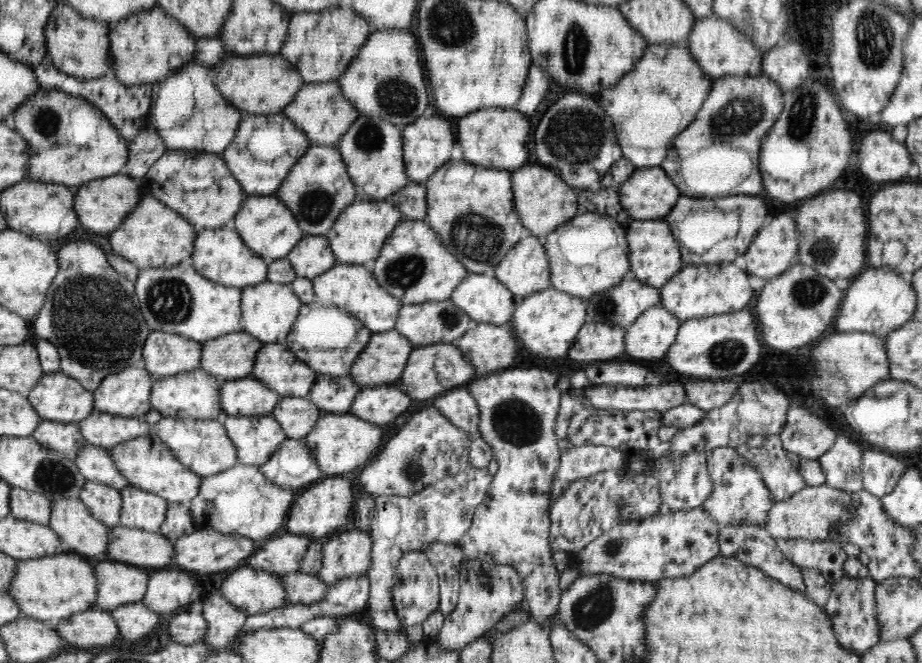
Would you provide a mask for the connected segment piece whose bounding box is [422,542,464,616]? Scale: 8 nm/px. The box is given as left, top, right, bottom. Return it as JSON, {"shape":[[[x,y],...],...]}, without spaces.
{"shape":[[[434,542],[423,550],[439,576],[439,610],[449,615],[457,605],[460,591],[460,566],[463,551],[456,543]]]}

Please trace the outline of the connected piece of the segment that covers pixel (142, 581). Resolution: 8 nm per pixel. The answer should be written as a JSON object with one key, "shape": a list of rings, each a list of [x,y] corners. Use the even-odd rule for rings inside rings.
{"shape":[[[110,560],[96,562],[94,566],[98,582],[95,608],[112,611],[144,599],[149,582],[146,570]]]}

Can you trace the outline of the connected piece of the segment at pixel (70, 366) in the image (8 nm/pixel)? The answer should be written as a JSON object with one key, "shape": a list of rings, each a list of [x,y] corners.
{"shape":[[[70,242],[58,252],[58,272],[46,290],[46,298],[38,316],[30,322],[36,336],[50,341],[60,355],[60,368],[69,377],[81,382],[91,393],[103,378],[142,363],[142,348],[151,333],[139,306],[135,283],[118,274],[108,263],[106,252],[90,242]]]}

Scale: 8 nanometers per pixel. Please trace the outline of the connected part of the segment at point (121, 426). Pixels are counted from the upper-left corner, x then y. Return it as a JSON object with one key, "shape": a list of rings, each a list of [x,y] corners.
{"shape":[[[94,409],[88,418],[78,422],[80,433],[88,444],[109,450],[122,442],[153,434],[152,426],[142,417],[123,417]]]}

